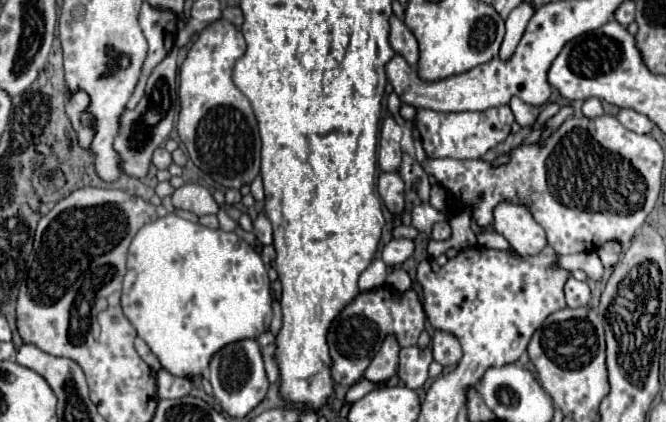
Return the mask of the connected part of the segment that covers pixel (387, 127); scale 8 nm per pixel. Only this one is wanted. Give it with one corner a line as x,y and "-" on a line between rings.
386,117
380,129
380,149
378,149
378,165
382,171
398,169
398,163
402,159
400,139
402,139
400,125
392,117

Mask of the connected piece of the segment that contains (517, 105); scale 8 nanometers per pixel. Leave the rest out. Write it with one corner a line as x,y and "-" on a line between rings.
514,97
514,99
510,101
510,109
512,109
516,121
518,121
522,127
530,127
530,125
536,121
538,113
540,113
538,107
530,107
530,105
522,103
522,99
518,99
518,97

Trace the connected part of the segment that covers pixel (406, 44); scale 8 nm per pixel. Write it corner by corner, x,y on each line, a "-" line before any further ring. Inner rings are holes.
396,15
390,17
390,45
398,55
402,55
410,63
410,67
416,67
418,41
412,35
412,31
406,27
406,23
402,19
398,19

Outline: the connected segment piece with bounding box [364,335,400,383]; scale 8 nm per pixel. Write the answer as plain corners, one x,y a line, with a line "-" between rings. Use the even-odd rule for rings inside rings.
388,335
384,339
380,351
372,359
370,367
366,369
364,377
374,381
374,383
384,383
388,377
392,377
396,373
396,367
398,367
398,351
400,351
400,345
398,345
396,337

